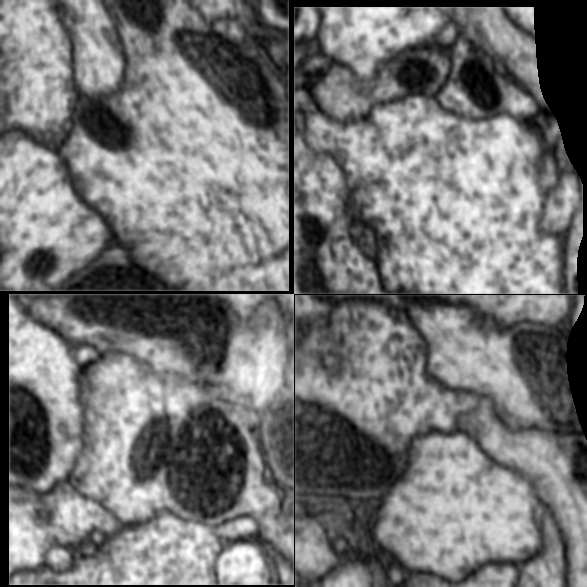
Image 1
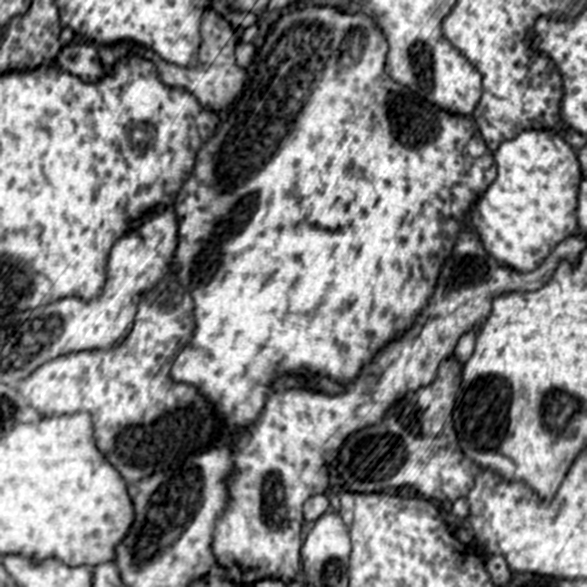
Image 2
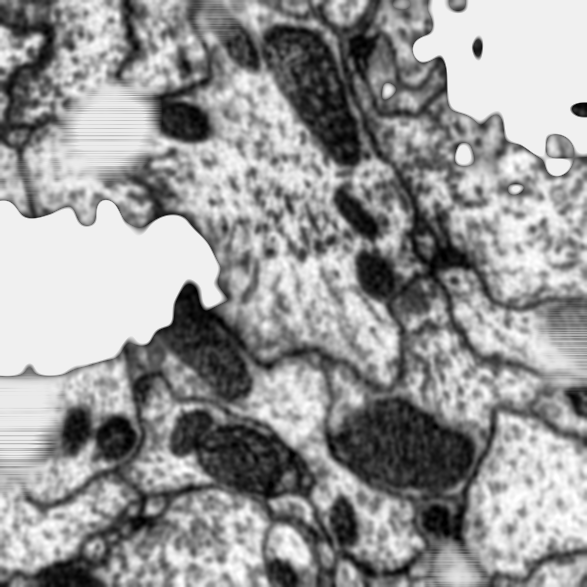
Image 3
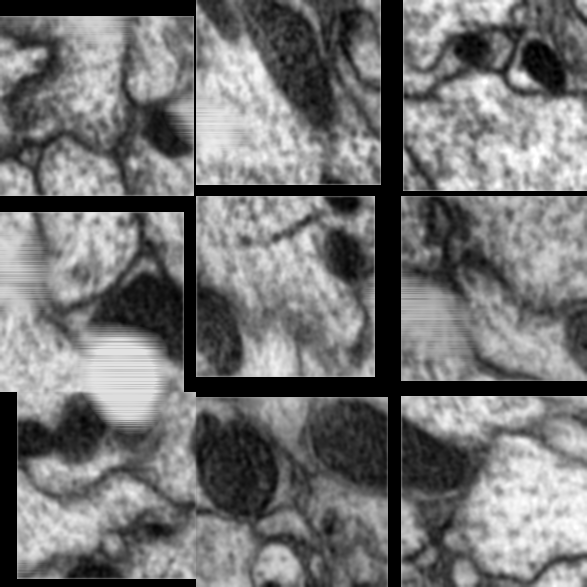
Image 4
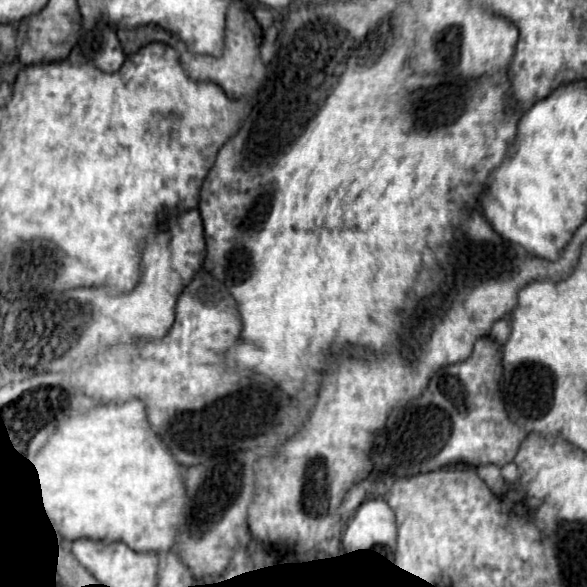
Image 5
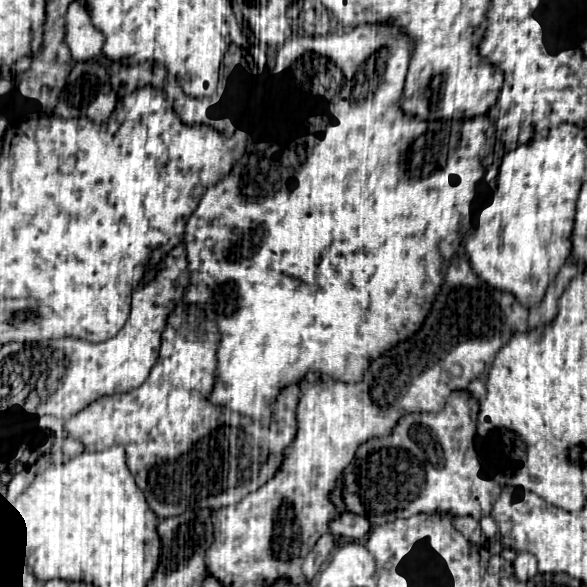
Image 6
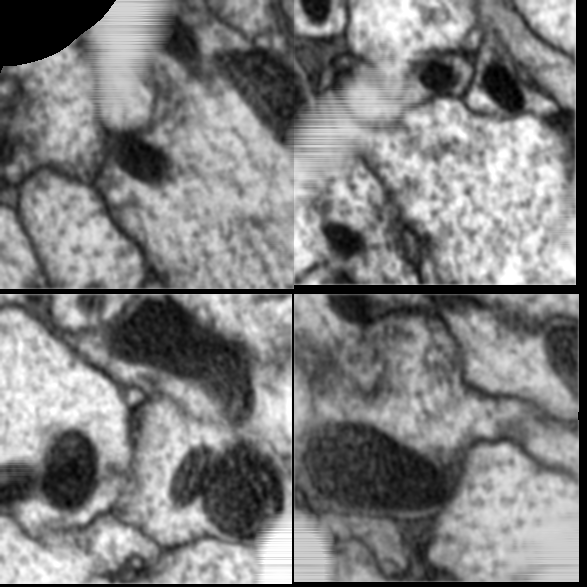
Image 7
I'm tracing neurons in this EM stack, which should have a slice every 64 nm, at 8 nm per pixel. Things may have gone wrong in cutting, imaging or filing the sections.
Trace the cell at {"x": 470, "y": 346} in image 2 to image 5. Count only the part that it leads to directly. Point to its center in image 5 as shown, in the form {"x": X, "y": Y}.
{"x": 500, "y": 331}

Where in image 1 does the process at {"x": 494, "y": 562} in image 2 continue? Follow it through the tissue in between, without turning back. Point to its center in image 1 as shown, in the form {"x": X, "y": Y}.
{"x": 58, "y": 557}

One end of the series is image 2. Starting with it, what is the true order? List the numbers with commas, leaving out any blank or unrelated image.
2, 5, 6, 3, 4, 7, 1

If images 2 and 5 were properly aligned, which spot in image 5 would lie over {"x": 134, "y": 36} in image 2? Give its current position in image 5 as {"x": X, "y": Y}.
{"x": 158, "y": 24}

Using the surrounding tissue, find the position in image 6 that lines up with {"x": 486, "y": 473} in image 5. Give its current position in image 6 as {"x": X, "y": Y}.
{"x": 463, "y": 524}

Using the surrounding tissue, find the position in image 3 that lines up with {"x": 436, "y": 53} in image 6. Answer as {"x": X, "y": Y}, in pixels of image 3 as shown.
{"x": 183, "y": 37}

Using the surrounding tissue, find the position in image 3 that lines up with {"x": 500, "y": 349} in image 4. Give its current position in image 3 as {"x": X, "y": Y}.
{"x": 493, "y": 343}

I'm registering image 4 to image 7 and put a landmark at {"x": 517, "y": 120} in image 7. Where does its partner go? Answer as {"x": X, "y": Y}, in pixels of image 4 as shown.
{"x": 559, "y": 102}

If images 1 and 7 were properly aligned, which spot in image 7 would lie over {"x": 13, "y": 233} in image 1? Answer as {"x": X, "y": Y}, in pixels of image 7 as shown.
{"x": 61, "y": 267}

